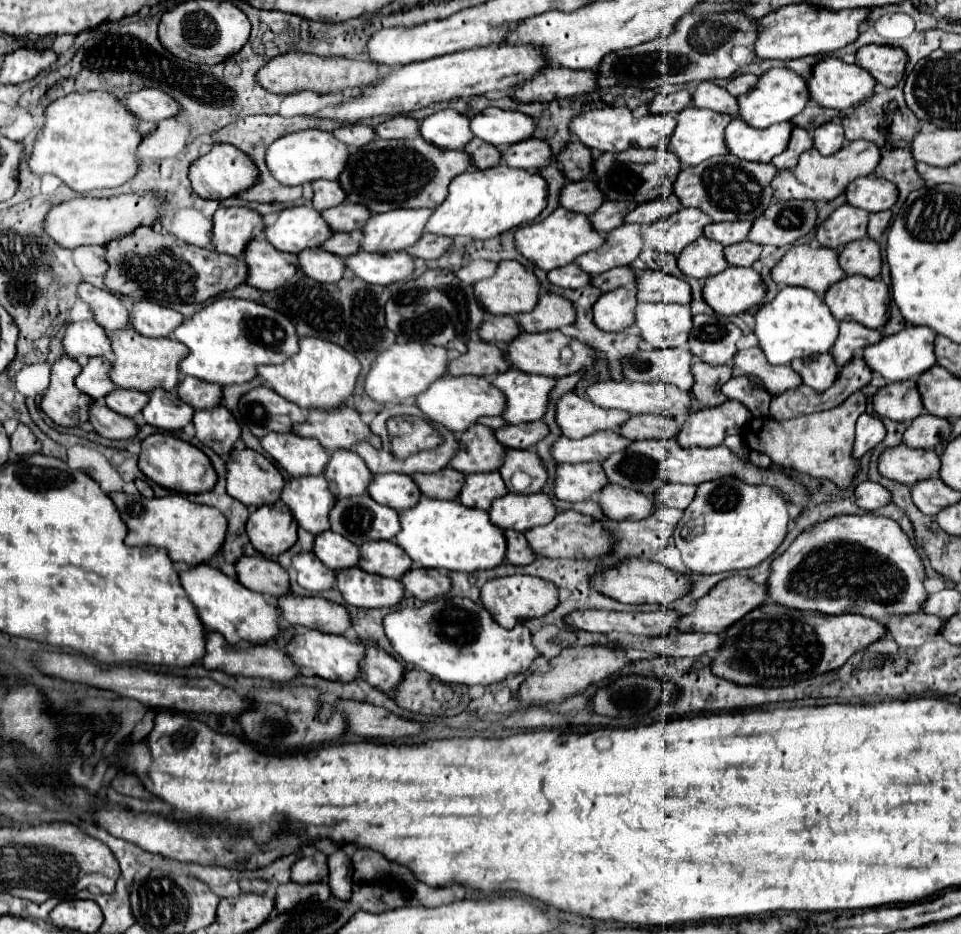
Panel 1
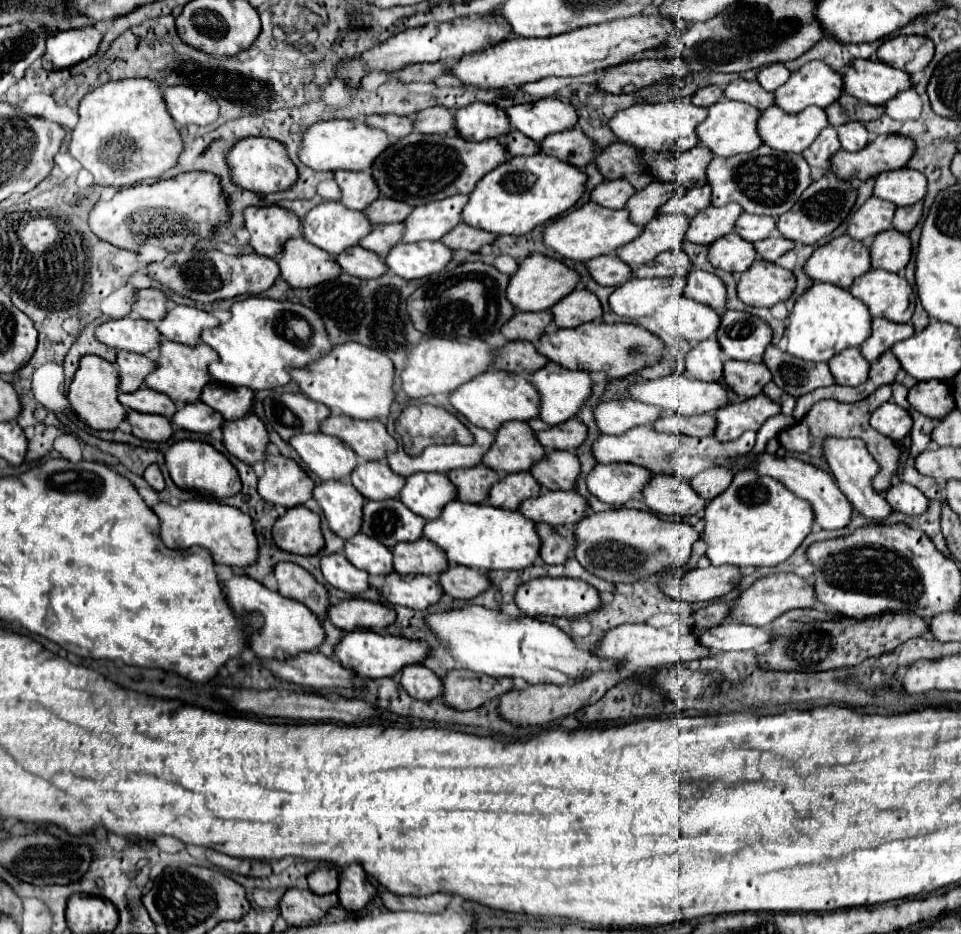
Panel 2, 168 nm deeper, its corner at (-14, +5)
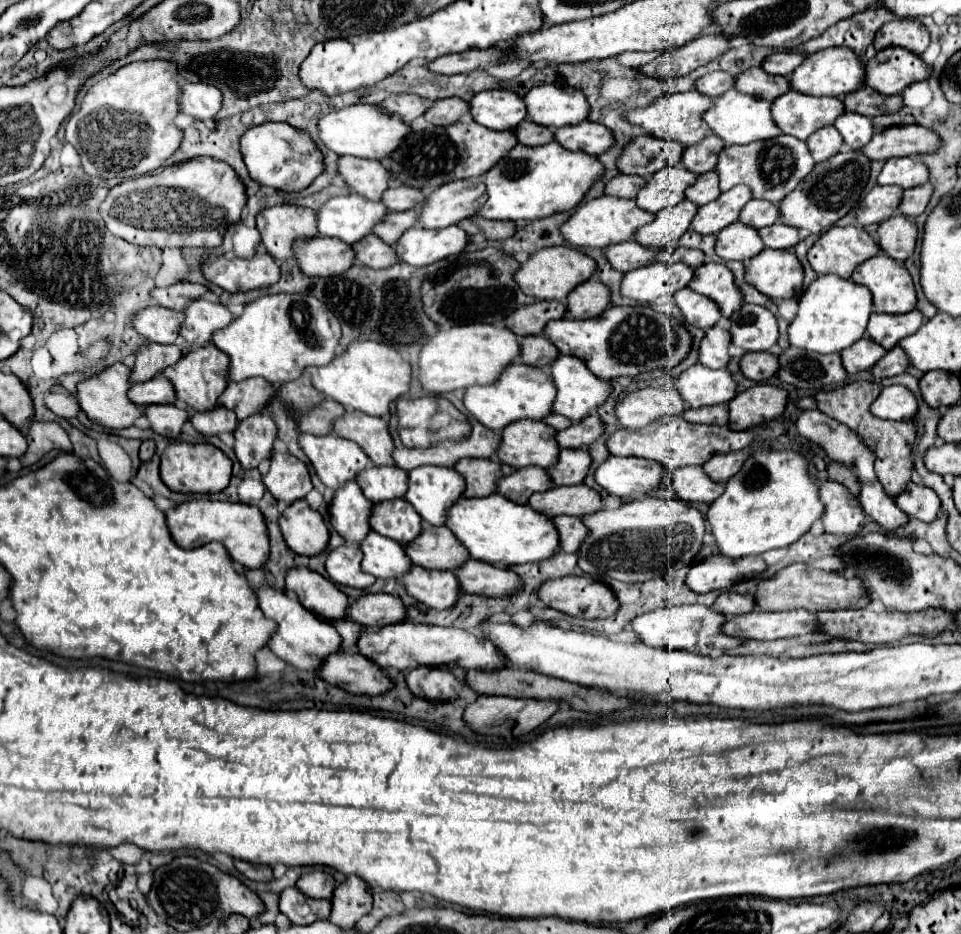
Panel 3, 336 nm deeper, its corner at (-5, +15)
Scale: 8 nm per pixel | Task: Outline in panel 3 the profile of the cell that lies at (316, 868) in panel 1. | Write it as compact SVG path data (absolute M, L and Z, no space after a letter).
M313 870L313 872L309 872L309 874L305 874L305 876L301 876L301 878L297 880L297 888L299 888L305 896L331 900L337 884L335 884L333 876L327 874L325 870Z

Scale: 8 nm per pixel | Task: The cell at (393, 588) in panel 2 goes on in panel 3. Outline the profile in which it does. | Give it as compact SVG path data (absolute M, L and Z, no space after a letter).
M413 566L411 572L403 576L403 584L415 600L435 610L451 608L461 594L461 584L449 570L431 572L421 566Z

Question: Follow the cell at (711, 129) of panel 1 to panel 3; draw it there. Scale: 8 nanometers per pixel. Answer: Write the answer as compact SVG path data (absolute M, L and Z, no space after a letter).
M731 88L729 92L725 92L717 104L705 112L703 120L709 124L709 128L725 140L725 144L751 144L751 142L757 142L757 140L769 140L769 138L775 138L779 136L779 128L771 116L771 104L769 100L759 100L755 96L749 96L749 94L743 94L735 88Z

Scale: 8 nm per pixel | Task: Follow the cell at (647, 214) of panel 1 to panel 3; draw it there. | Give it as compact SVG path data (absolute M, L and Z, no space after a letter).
M715 170L701 174L697 184L687 188L687 192L685 192L687 200L691 200L691 202L695 202L699 206L717 200L719 194L721 194L721 190L719 190L719 180L717 180L717 172Z

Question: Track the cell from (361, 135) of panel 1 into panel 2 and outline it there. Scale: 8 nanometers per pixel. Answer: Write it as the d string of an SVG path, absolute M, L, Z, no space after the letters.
M372 114L372 116L366 116L364 124L372 126L372 128L380 128L392 138L402 138L414 130L412 118L396 116L396 114L386 114L386 116L384 114Z

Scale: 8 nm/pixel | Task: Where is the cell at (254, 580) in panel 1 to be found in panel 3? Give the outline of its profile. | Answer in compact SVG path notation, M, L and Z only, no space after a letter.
M293 568L287 572L287 590L299 594L301 604L321 620L333 622L347 614L347 596L327 578L309 568Z

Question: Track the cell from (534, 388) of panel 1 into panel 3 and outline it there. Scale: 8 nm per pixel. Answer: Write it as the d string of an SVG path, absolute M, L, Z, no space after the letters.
M559 356L553 364L551 364L551 376L553 382L557 386L557 400L553 404L553 412L567 416L571 422L579 422L583 416L589 416L591 410L597 410L601 404L605 404L605 400L609 398L609 394L613 392L611 382L597 378L585 364L583 360L575 358L575 356Z

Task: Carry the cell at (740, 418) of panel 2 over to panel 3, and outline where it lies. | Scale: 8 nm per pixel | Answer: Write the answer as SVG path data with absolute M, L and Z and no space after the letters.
M771 384L751 386L729 402L729 426L733 430L749 430L783 416L787 396L787 390Z

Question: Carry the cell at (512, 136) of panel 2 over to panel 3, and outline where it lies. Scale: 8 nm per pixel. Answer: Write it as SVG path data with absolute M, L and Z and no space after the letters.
M523 120L521 126L515 130L515 134L517 134L517 140L525 146L541 146L555 140L553 128L543 128L531 120Z

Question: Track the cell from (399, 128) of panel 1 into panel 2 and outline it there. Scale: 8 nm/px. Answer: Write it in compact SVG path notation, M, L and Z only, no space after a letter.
M434 106L416 112L414 116L414 130L422 134L448 134L452 132L454 116L444 106Z

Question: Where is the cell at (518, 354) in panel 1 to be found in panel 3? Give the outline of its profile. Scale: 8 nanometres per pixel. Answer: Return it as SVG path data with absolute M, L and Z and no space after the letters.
M611 306L601 316L589 320L553 320L547 324L545 334L561 354L581 358L603 380L615 380L619 376L633 378L655 368L673 370L687 358L693 346L693 336L681 320L649 306Z

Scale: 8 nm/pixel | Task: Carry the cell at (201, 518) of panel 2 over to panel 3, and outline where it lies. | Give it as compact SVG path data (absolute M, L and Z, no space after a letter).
M207 498L189 500L167 512L167 526L181 548L199 548L209 542L221 542L229 556L245 568L263 568L269 560L267 526L263 524L263 514L257 506L243 502L211 502Z

